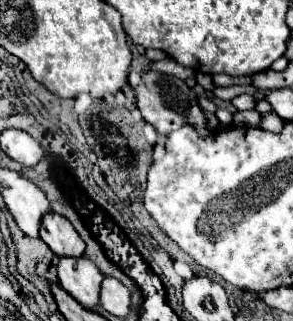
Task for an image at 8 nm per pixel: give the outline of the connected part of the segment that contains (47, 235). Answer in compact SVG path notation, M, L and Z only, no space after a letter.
M46 213L40 223L40 239L58 255L58 257L80 257L84 255L84 241L72 227L72 223L60 213Z

